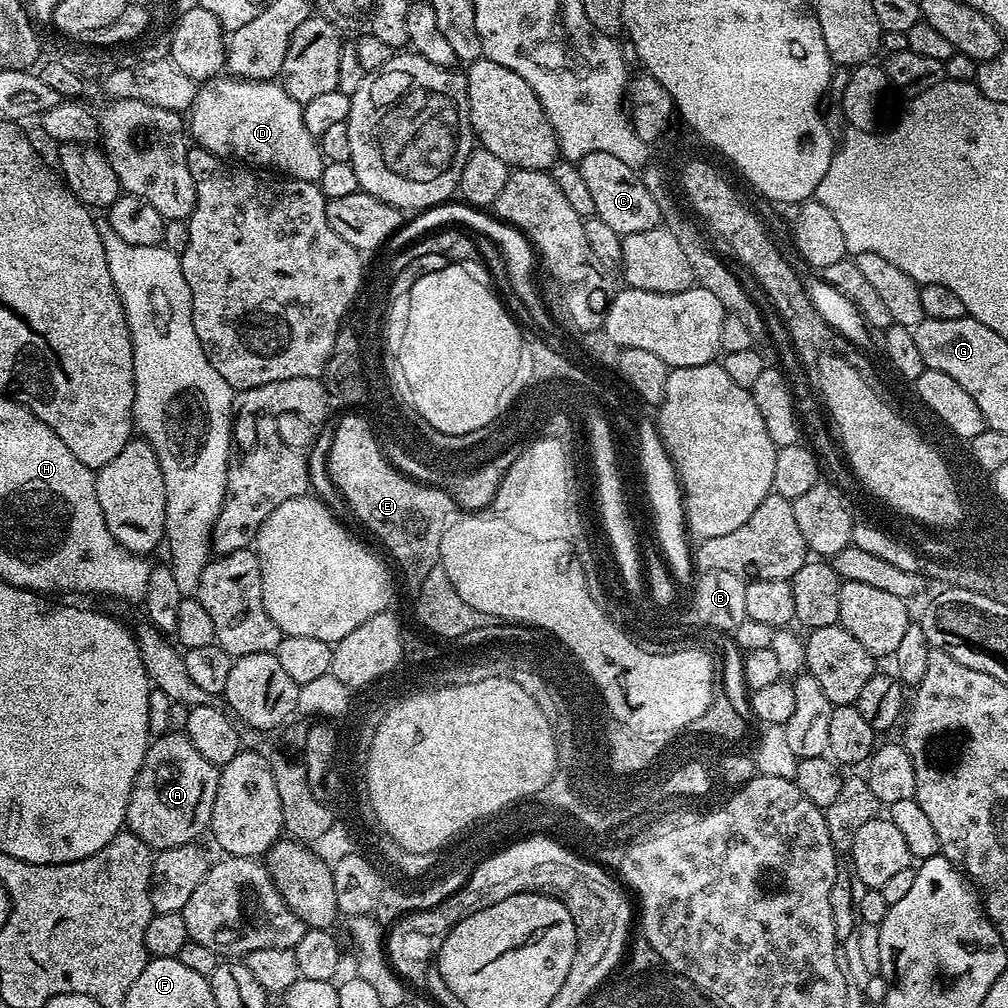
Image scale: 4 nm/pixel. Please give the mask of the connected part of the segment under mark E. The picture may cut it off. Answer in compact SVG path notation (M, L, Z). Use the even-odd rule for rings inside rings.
M344 414L336 424L336 433L332 436L332 445L328 448L328 476L334 487L340 491L342 499L348 503L348 508L384 543L384 548L400 563L404 571L404 580L416 590L423 582L428 562L439 559L440 543L446 526L451 522L448 519L448 508L457 508L450 493L443 487L429 486L426 483L404 475L384 455L381 441L376 439L372 425L360 414Z

